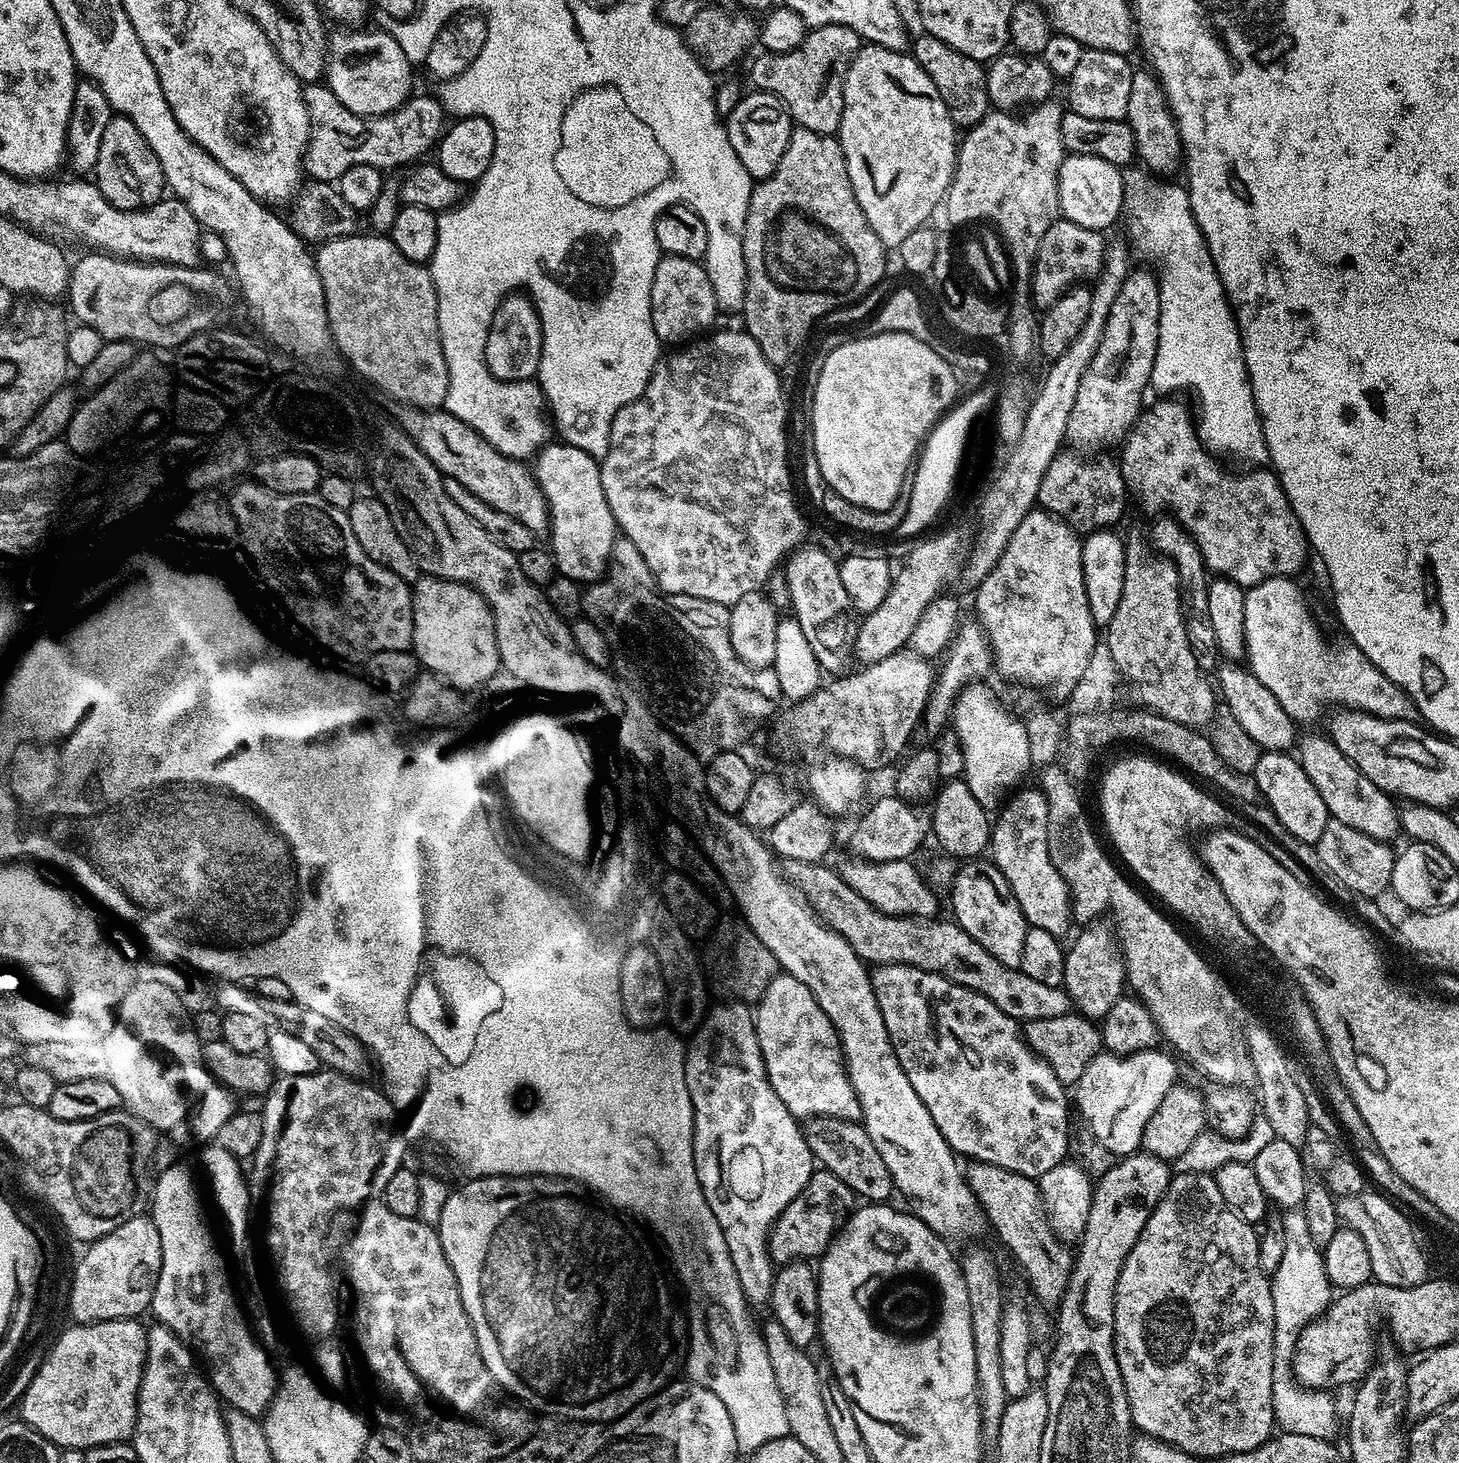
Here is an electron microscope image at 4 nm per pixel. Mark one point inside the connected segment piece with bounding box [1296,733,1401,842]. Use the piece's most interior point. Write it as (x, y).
(1350, 797)

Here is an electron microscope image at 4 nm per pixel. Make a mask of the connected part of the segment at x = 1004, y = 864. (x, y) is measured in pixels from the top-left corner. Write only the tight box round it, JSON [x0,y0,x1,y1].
[992,789,1074,938]

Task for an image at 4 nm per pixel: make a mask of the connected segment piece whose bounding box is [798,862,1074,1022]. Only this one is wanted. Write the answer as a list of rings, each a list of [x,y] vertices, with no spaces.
[[[824,862],[803,865],[798,886],[808,895],[808,900],[825,924],[847,938],[856,953],[869,965],[913,964],[927,972],[938,972],[963,988],[990,998],[1018,1022],[1058,1018],[1073,1011],[1072,999],[1063,986],[1045,986],[1019,968],[1004,965],[951,919],[886,914],[858,894],[858,890],[846,886],[835,867],[827,868],[826,865]]]

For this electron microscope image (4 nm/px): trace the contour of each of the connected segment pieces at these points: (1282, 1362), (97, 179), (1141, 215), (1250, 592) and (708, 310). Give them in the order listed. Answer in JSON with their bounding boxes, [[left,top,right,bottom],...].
[[1270,1210,1336,1438],[94,114,165,208],[1124,166,1268,466],[1245,576,1414,725],[651,253,719,344]]

